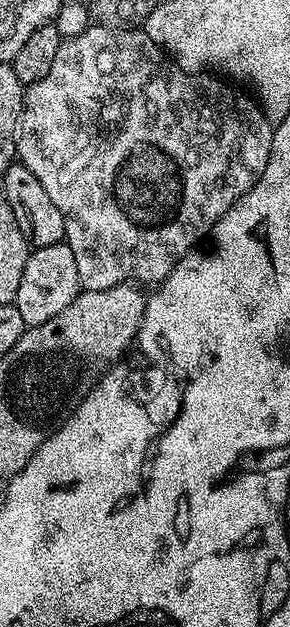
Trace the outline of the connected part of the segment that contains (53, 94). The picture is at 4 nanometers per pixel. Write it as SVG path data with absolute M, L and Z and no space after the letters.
M93 23L80 31L80 35L65 38L60 51L56 51L56 59L52 59L52 71L48 71L44 79L25 86L22 114L18 117L16 157L36 179L40 179L44 191L48 191L48 199L52 199L60 215L64 215L65 242L72 247L72 255L76 255L76 275L80 275L83 290L104 291L108 287L142 281L161 283L174 270L178 260L191 252L199 244L197 241L201 237L203 240L214 224L258 182L264 167L268 167L274 125L262 114L262 107L253 96L245 97L237 91L242 92L217 76L187 71L175 65L141 28L109 29Z

